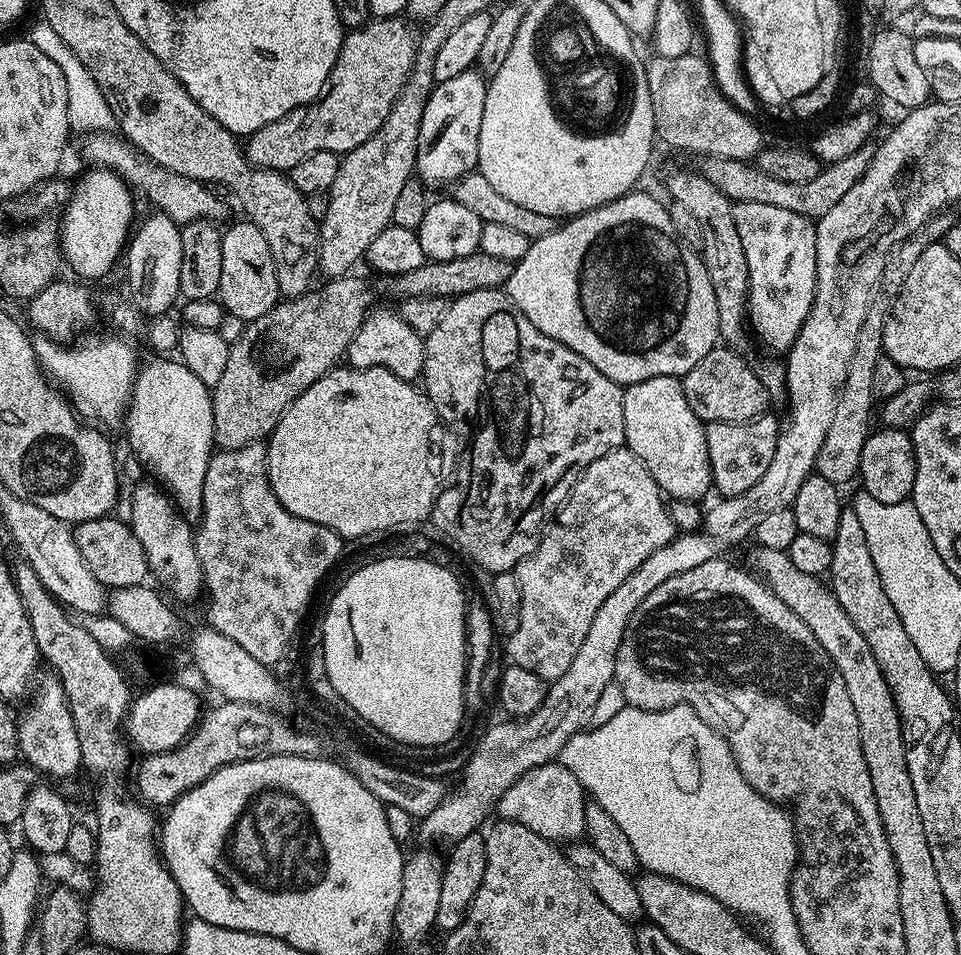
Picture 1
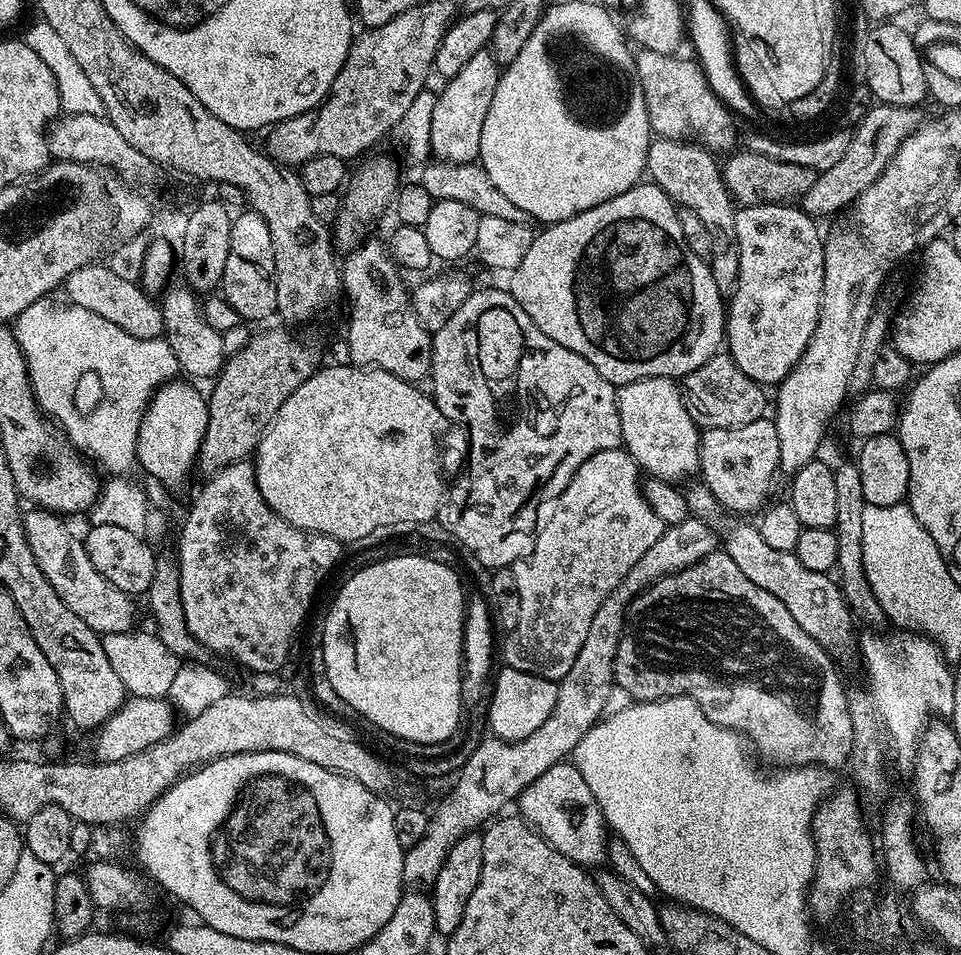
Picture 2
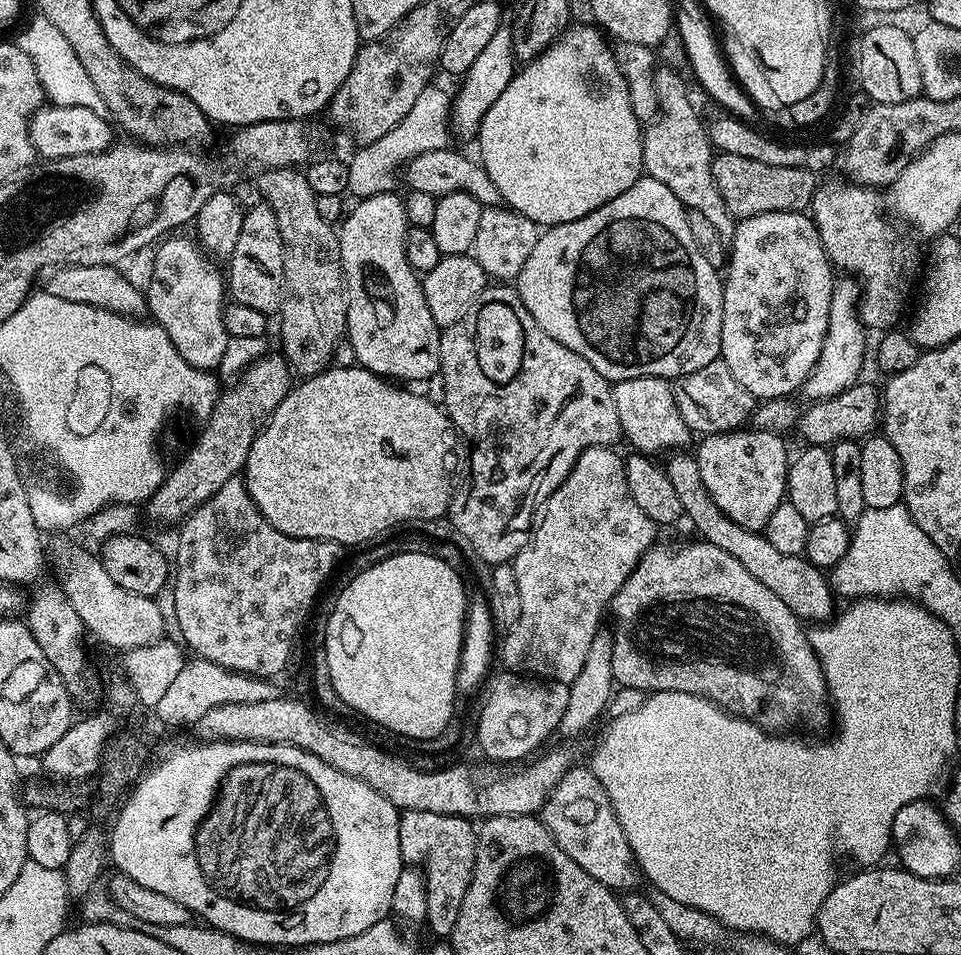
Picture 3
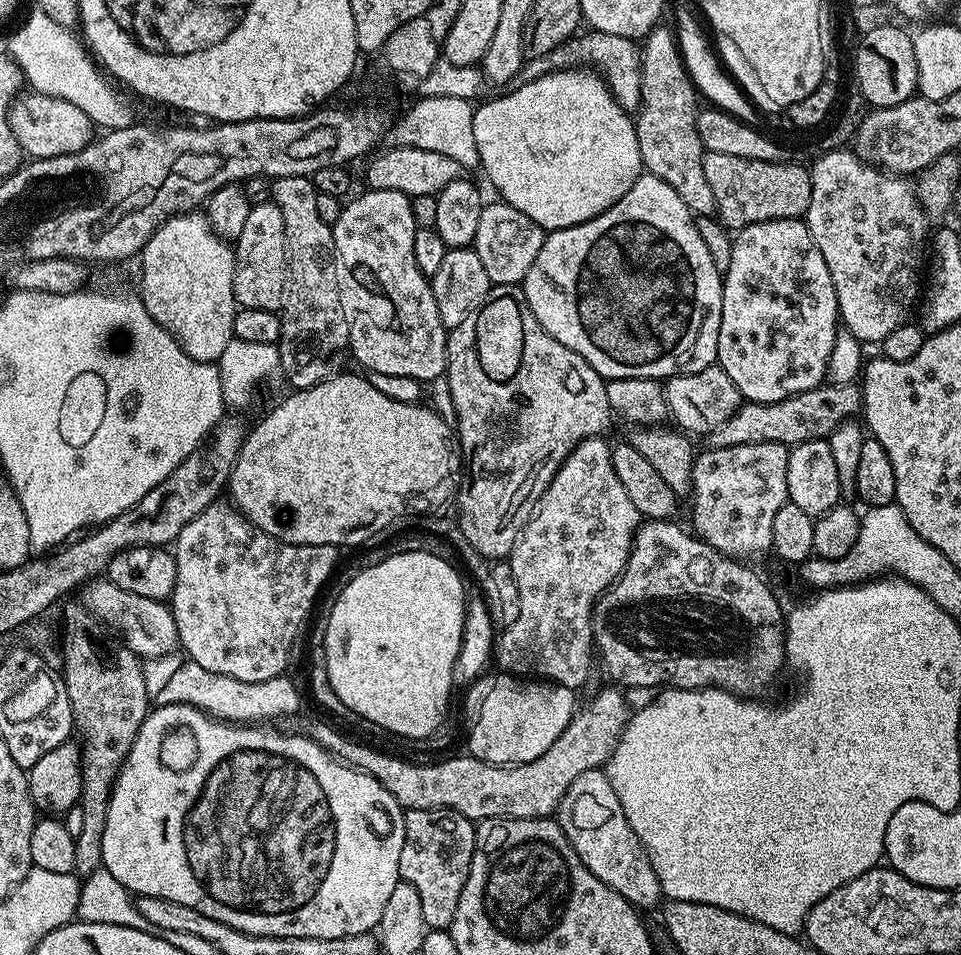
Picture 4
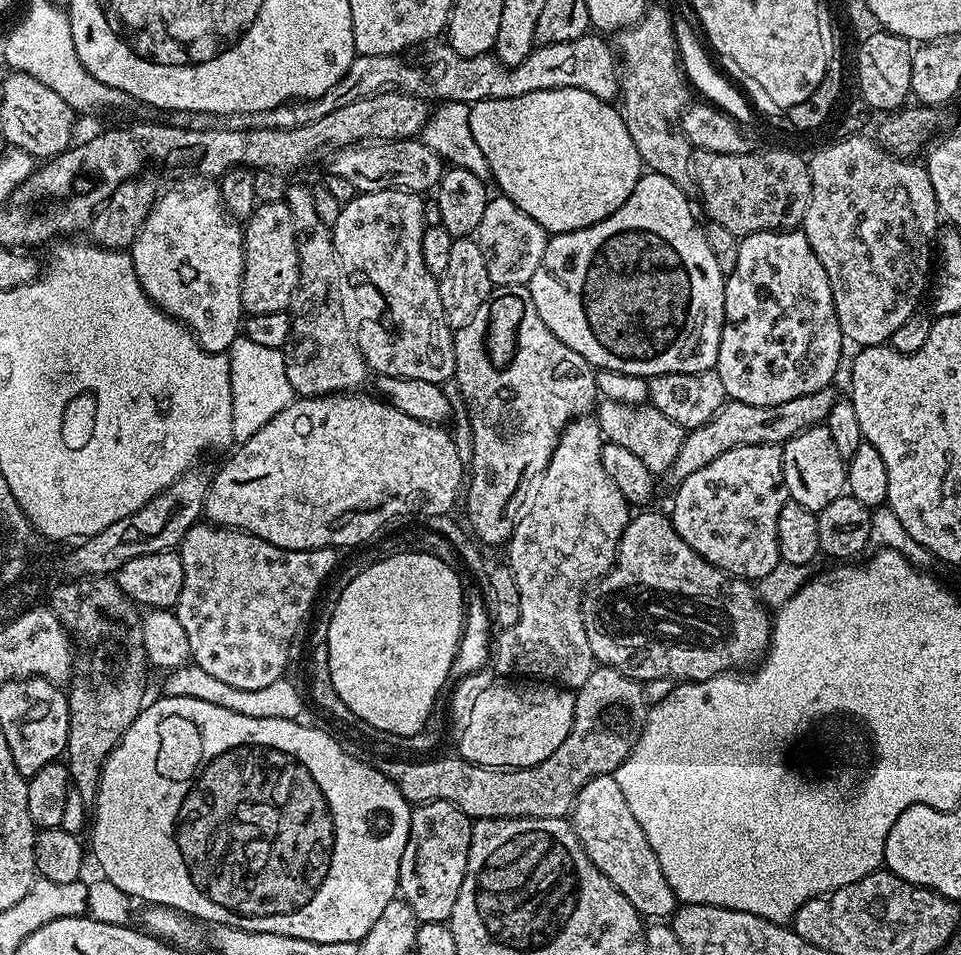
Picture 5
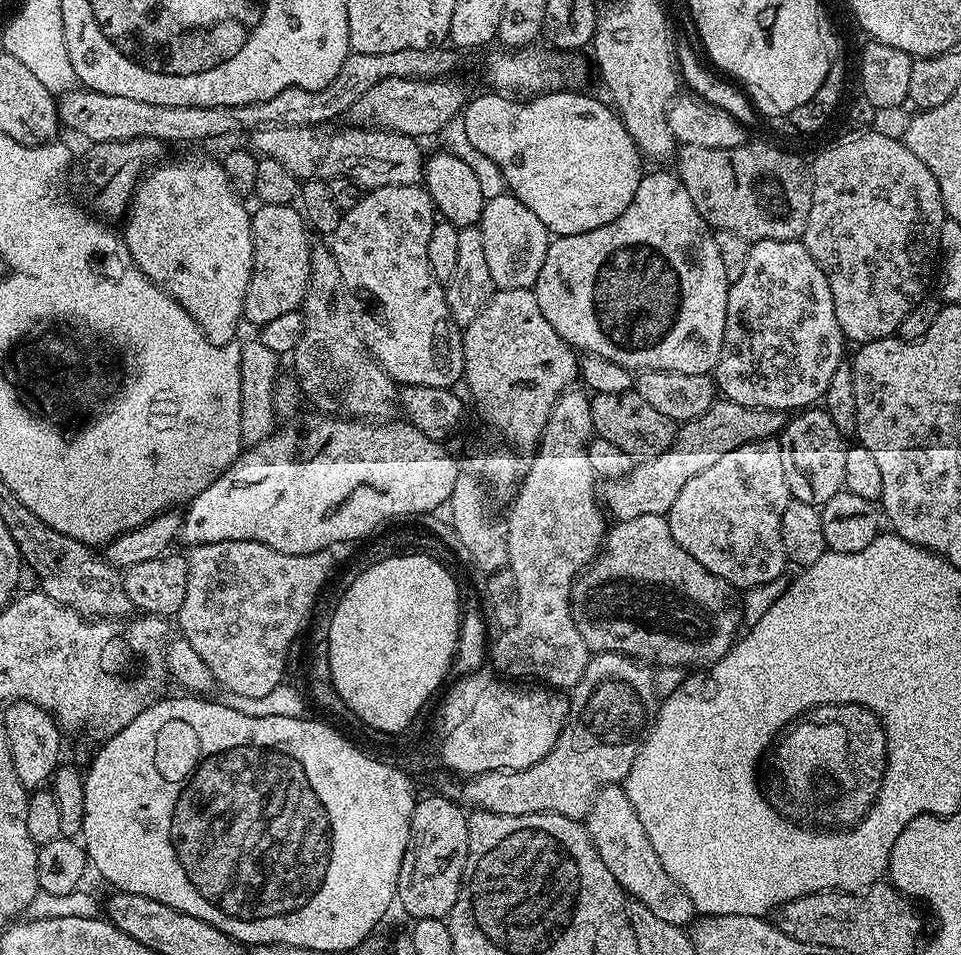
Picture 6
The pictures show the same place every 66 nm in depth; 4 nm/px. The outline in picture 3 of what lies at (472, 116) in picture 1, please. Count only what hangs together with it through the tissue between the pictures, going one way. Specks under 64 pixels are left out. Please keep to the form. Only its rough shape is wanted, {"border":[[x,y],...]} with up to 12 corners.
{"border":[[511,27],[478,54],[452,96],[450,132],[479,137],[518,71]]}

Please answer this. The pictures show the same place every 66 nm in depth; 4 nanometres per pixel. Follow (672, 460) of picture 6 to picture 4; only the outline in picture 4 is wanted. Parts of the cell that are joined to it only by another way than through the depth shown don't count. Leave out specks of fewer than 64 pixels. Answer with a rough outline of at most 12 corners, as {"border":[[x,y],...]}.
{"border":[[859,383],[741,403],[713,448],[827,440],[861,411]]}

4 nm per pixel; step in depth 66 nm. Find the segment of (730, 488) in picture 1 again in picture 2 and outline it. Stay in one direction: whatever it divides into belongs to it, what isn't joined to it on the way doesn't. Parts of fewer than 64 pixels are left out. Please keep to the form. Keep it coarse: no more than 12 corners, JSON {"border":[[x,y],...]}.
{"border":[[775,419],[703,429],[702,483],[759,513],[780,472]]}

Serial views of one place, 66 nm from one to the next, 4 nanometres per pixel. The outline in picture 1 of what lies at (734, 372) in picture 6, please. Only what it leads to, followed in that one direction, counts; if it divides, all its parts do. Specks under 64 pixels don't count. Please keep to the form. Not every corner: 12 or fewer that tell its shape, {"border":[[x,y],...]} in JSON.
{"border":[[733,203],[746,320],[780,354],[810,314],[816,226]]}

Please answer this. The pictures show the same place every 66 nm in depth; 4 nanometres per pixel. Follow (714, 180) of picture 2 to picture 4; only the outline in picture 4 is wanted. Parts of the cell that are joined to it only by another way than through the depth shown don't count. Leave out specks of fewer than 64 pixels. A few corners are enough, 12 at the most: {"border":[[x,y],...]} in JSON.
{"border":[[673,29],[640,50],[634,116],[647,175],[693,214],[716,203],[696,129],[698,91]]}

